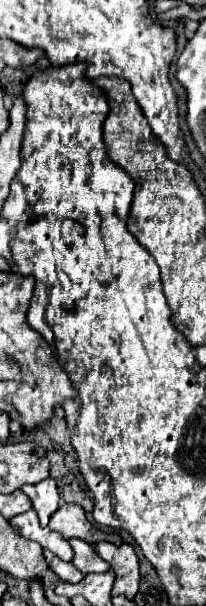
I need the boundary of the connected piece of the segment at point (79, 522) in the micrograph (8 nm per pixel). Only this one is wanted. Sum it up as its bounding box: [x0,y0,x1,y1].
[49,503,121,545]

